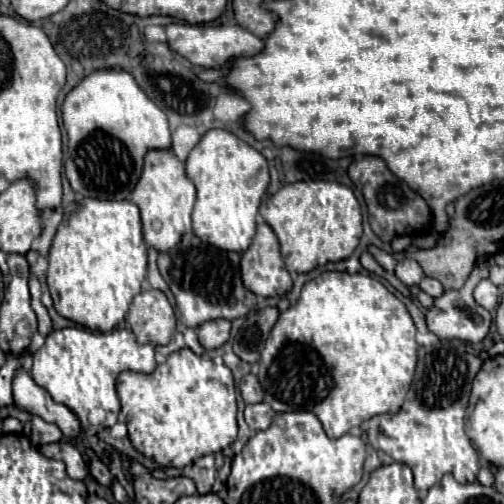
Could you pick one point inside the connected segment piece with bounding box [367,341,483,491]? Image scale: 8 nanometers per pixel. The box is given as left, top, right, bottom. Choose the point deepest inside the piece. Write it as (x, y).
(428, 434)

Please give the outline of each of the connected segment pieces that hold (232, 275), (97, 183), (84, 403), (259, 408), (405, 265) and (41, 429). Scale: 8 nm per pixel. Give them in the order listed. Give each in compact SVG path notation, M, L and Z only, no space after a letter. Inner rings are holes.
M195 235L183 237L179 247L175 251L169 251L167 255L159 255L159 271L163 279L169 283L171 293L177 301L179 321L187 327L199 327L205 321L211 319L237 319L245 317L257 303L257 297L245 289L239 273L239 253L229 253L215 249L211 245L205 245Z
M95 71L87 75L61 107L69 137L65 173L75 193L95 199L129 199L135 189L143 157L149 149L171 149L167 115L139 89L127 71Z
M67 327L55 329L43 343L41 349L33 353L33 379L41 385L55 403L67 405L81 421L85 433L97 435L105 427L113 427L117 423L121 405L115 393L115 381L123 371L137 373L153 373L157 367L155 347L139 345L135 335L129 329L115 329L109 333L93 333L87 329ZM99 409L99 423L89 421L89 415Z
M255 403L255 405L247 405L244 410L244 418L247 425L255 431L259 429L267 429L271 425L275 411L271 411L271 407L267 407L267 403Z
M403 257L403 259L397 261L397 265L395 265L395 275L397 275L399 281L403 281L407 287L417 287L417 285L421 283L421 279L425 277L421 265L419 265L415 259L409 259L409 257Z
M33 415L31 421L25 425L23 433L31 439L33 445L43 445L43 443L57 443L63 439L63 433L59 431L57 425L43 421L41 417Z

